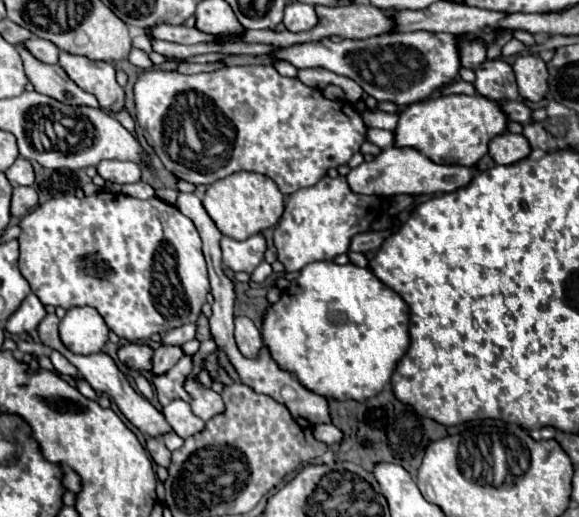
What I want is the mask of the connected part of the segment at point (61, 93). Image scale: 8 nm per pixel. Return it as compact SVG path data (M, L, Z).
M18 45L18 53L24 61L24 69L26 75L30 79L30 83L34 85L34 89L42 95L54 97L56 101L64 103L64 105L86 105L86 107L100 107L98 99L92 93L86 93L84 89L80 89L60 65L46 65L40 63L38 59L34 59L24 45Z

